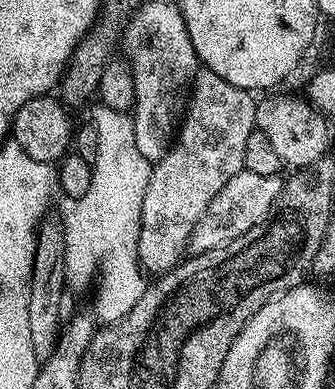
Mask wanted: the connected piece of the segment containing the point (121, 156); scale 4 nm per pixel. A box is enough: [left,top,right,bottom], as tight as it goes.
[61,104,153,315]

